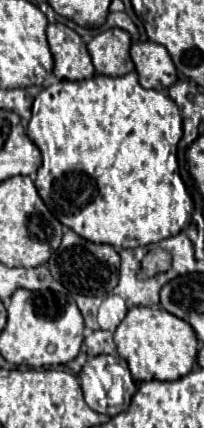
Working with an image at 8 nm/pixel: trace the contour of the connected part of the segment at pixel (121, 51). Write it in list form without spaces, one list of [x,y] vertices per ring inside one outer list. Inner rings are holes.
[[[110,28],[100,32],[88,42],[88,52],[92,56],[98,74],[124,76],[134,70],[130,60],[130,34],[122,28]]]

